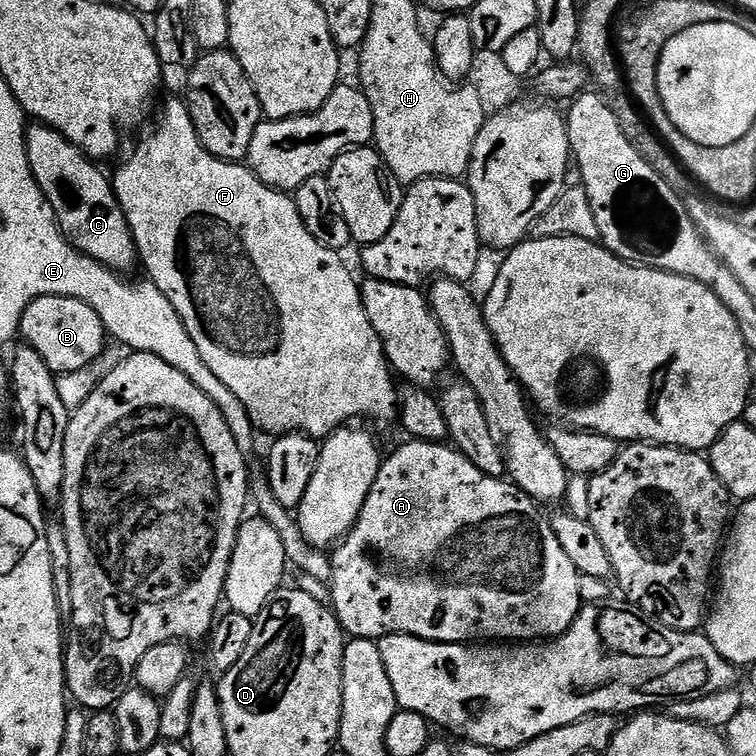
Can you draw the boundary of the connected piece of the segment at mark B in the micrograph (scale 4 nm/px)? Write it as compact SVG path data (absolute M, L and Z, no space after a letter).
M43 296L30 302L20 319L18 336L23 343L42 354L42 362L50 366L53 374L90 366L90 362L101 356L106 347L102 318L98 318L98 314L94 314L86 302L78 302L78 298L69 296Z

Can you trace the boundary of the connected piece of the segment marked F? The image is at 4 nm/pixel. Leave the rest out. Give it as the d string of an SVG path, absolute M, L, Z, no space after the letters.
M183 99L172 100L161 110L156 129L129 154L128 161L117 170L116 176L111 177L111 181L116 200L122 206L128 228L132 231L139 263L144 263L144 268L148 271L147 279L156 284L162 294L166 294L170 306L174 306L174 310L182 318L194 346L198 346L202 362L210 366L214 378L219 378L225 386L230 386L232 393L241 400L242 406L246 406L246 414L261 433L298 432L313 438L327 438L337 428L355 421L352 420L355 416L369 416L372 420L397 419L398 384L388 359L384 356L382 342L366 314L361 285L358 280L356 284L351 270L344 265L345 257L322 246L322 242L318 242L318 238L314 238L314 234L306 230L306 222L302 222L295 199L289 193L262 183L251 168L243 163L211 156L194 130L190 110Z

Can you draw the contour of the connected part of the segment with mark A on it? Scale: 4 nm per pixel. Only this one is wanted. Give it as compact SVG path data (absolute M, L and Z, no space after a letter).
M409 439L408 444L396 448L383 457L378 478L362 506L362 514L358 514L358 522L350 529L348 535L335 545L332 558L332 602L331 609L336 614L340 627L349 637L362 640L379 641L382 636L390 634L406 634L417 636L423 640L434 640L438 644L467 644L469 642L547 642L559 638L568 631L569 626L580 613L580 583L582 577L579 570L570 562L566 550L562 550L562 542L554 534L549 517L543 516L541 505L522 491L516 484L507 479L482 474L470 458L466 458L448 442L435 444L425 440Z

